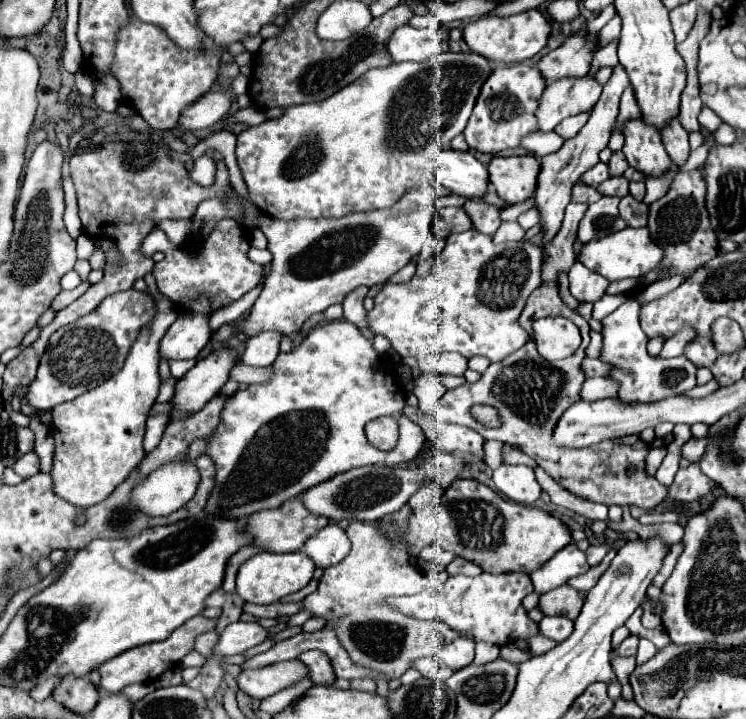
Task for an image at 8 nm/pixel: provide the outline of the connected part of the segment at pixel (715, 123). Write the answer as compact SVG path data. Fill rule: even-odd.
M703 108L703 110L701 110L699 122L701 122L701 126L703 126L705 130L709 130L709 132L715 132L715 130L723 124L723 120L719 120L719 118L715 116L715 112L711 112L711 108Z

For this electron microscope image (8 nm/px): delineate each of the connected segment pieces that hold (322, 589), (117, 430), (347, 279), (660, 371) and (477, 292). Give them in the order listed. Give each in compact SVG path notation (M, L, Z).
M351 522L347 536L353 544L351 552L341 564L325 570L323 578L319 580L319 588L303 600L303 608L311 610L315 616L327 618L327 624L337 628L339 640L353 662L383 672L383 678L375 679L376 693L387 696L390 678L399 678L405 670L411 668L415 660L435 654L437 648L447 646L451 640L463 634L451 630L441 620L411 620L393 608L383 606L387 596L421 592L421 574L409 564L409 554L399 548L397 542L383 536L375 524Z
M157 302L157 316L139 334L123 368L101 386L51 410L53 416L53 490L59 498L79 508L105 500L133 468L145 458L145 420L159 394L159 340L175 322L177 310L171 302Z
M419 184L419 188L411 188L411 192L405 192L391 208L379 208L379 210L371 210L371 212L353 212L353 214L347 214L347 216L341 216L341 218L299 218L299 220L275 220L275 218L269 218L265 214L259 214L259 230L267 236L269 240L269 252L273 254L273 262L271 262L271 270L269 274L265 276L265 282L263 282L263 292L259 294L259 298L255 300L253 308L251 308L251 314L245 318L245 322L237 328L237 332L245 332L247 336L255 336L259 332L265 332L265 330L275 330L275 332L281 332L281 334L295 334L301 330L303 322L315 314L315 312L325 312L329 306L333 304L341 304L343 298L353 292L355 288L359 286L373 286L373 284L381 284L381 282L387 282L389 276L393 276L395 272L399 272L405 264L409 264L409 260L423 248L423 244L427 242L427 238L431 238L431 220L435 216L435 212L439 210L441 206L441 198L443 198L443 192L431 184Z
M625 302L613 314L603 320L603 354L601 360L619 366L613 370L613 378L621 384L619 398L625 402L653 402L667 396L677 396L695 386L695 364L685 356L677 358L653 358L647 354L647 336L639 326L639 302Z
M475 228L451 234L441 254L427 262L417 262L415 278L411 282L385 284L375 296L375 306L369 312L369 326L375 334L385 336L401 356L423 360L437 352L459 352L465 358L479 354L491 362L499 362L529 342L527 332L519 326L519 312L523 310L527 296L541 284L541 262L543 250L529 240L495 244L491 236L475 232Z

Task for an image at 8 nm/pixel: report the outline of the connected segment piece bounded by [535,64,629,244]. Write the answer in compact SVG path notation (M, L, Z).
M617 64L613 68L613 74L611 74L609 82L603 88L603 94L601 94L599 102L591 108L591 116L589 116L587 124L581 128L581 132L577 136L573 136L571 140L565 140L561 150L541 158L541 172L539 172L539 186L537 186L537 202L535 204L541 210L541 224L543 224L543 232L545 232L543 244L549 242L557 234L557 230L561 226L565 206L571 200L571 186L581 178L583 172L587 172L589 168L593 168L599 162L599 152L609 142L617 112L619 112L619 98L621 98L623 90L627 86L629 86L627 72L623 72L623 66Z

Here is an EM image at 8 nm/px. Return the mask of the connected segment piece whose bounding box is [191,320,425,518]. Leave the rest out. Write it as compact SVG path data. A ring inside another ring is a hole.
M335 320L313 328L295 350L279 352L271 368L275 374L269 384L251 384L247 390L239 390L229 396L221 412L221 424L215 440L195 440L191 444L195 454L209 454L217 470L215 488L207 500L205 512L225 518L245 518L259 510L277 508L295 494L301 494L339 472L367 464L399 466L413 460L423 448L423 430L399 414L405 406L405 394L401 392L399 380L391 370L381 366L381 358L373 348L373 342L347 320ZM387 414L397 416L399 442L393 450L383 452L367 442L363 428L367 422Z

